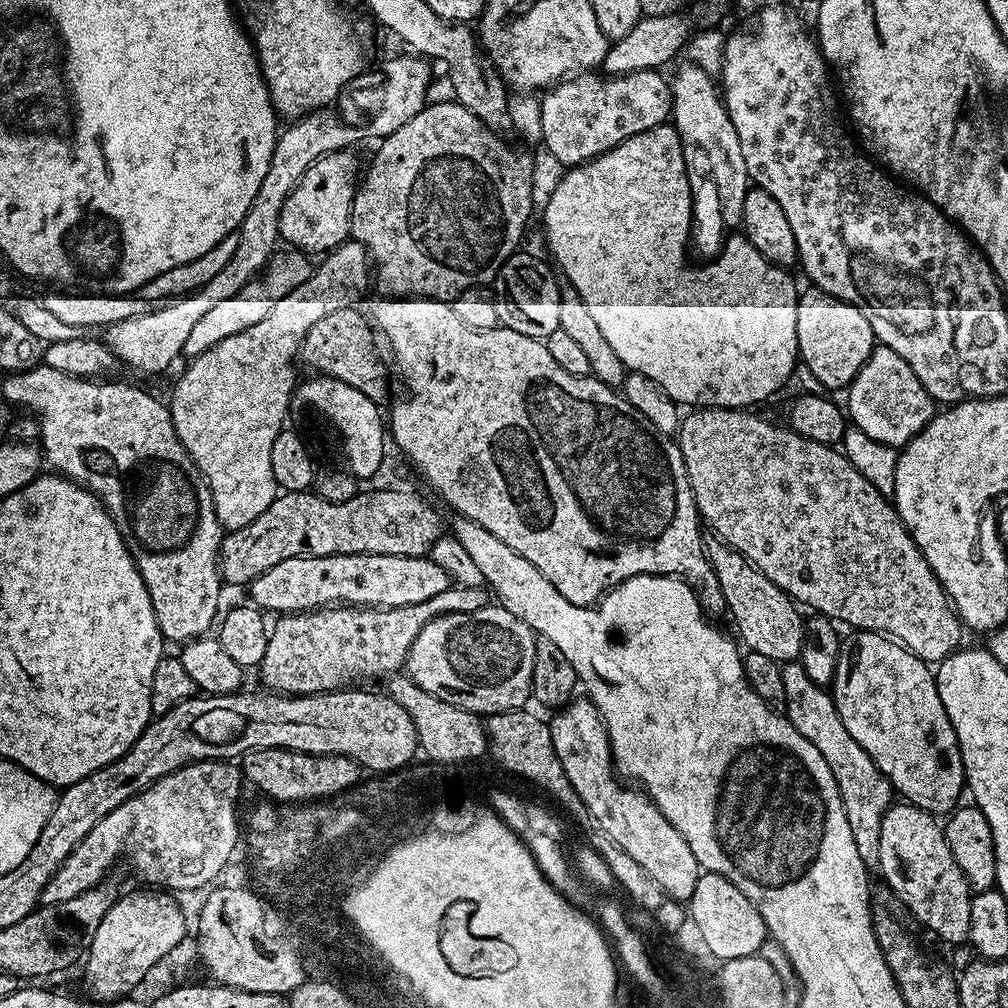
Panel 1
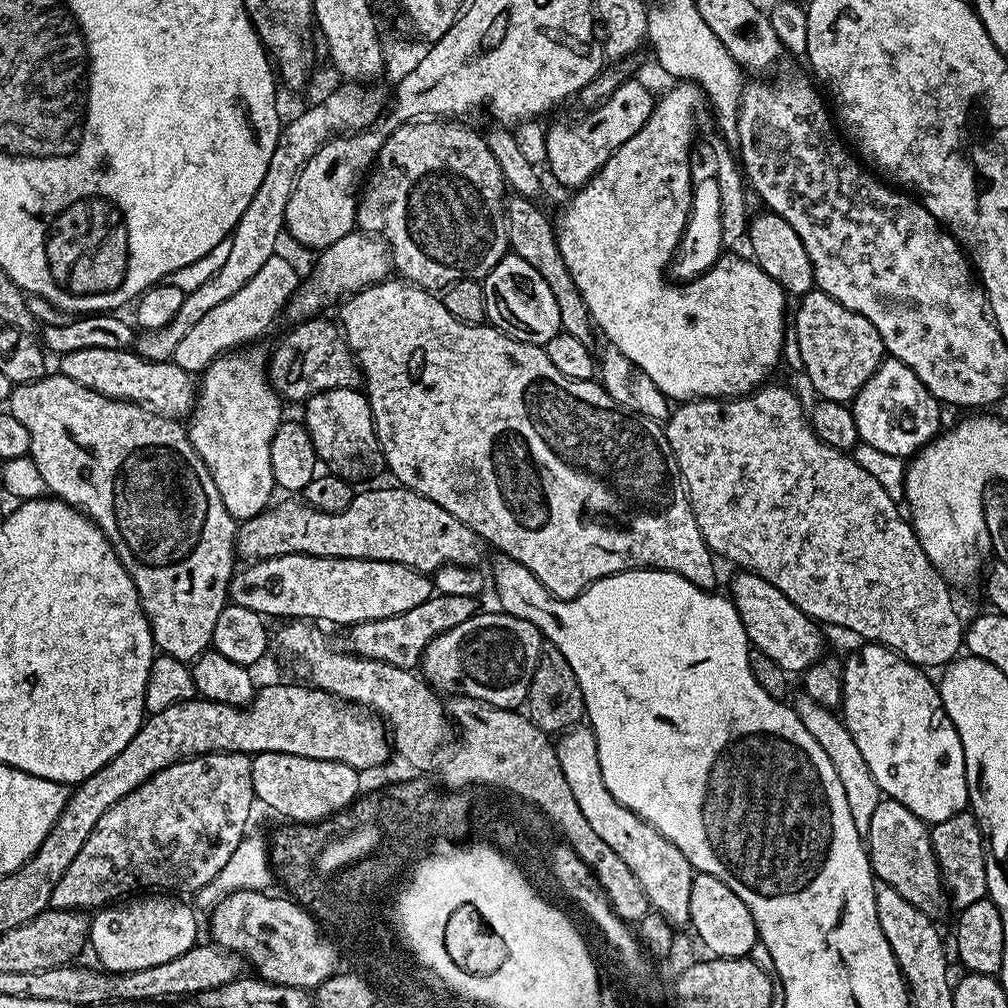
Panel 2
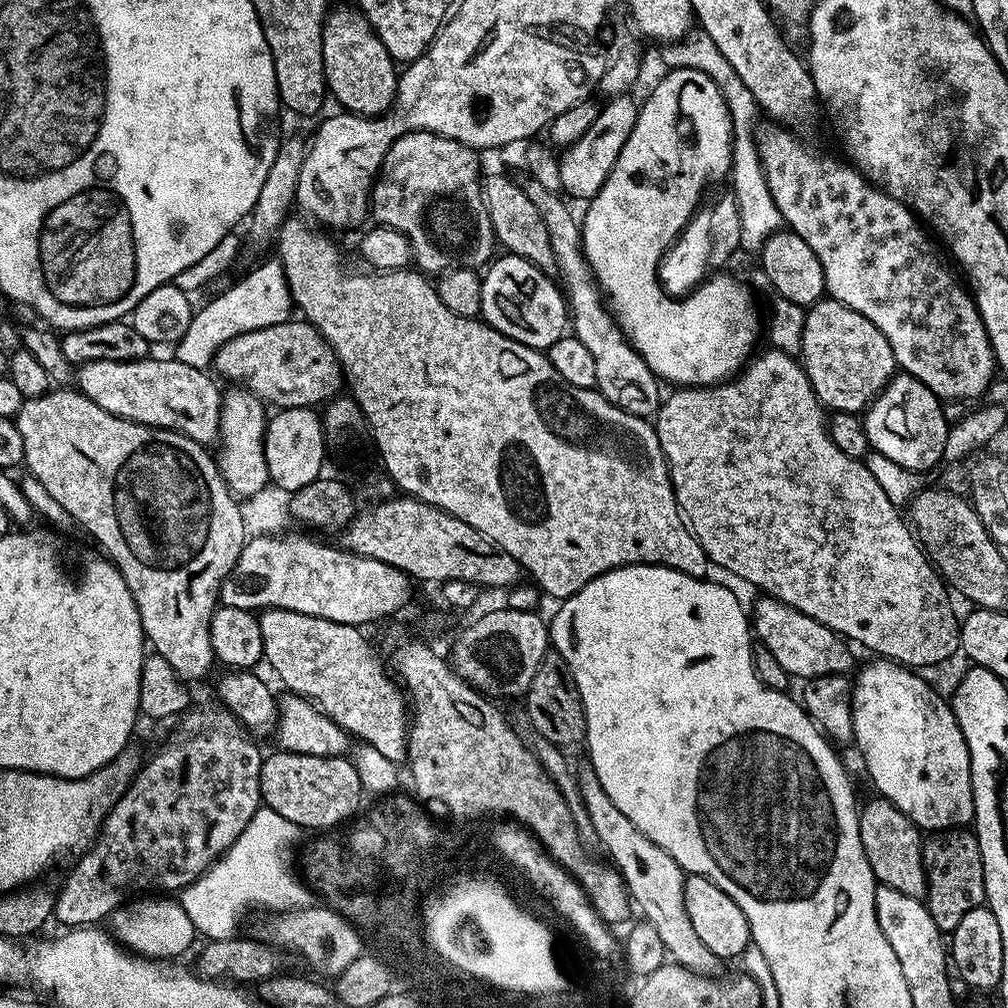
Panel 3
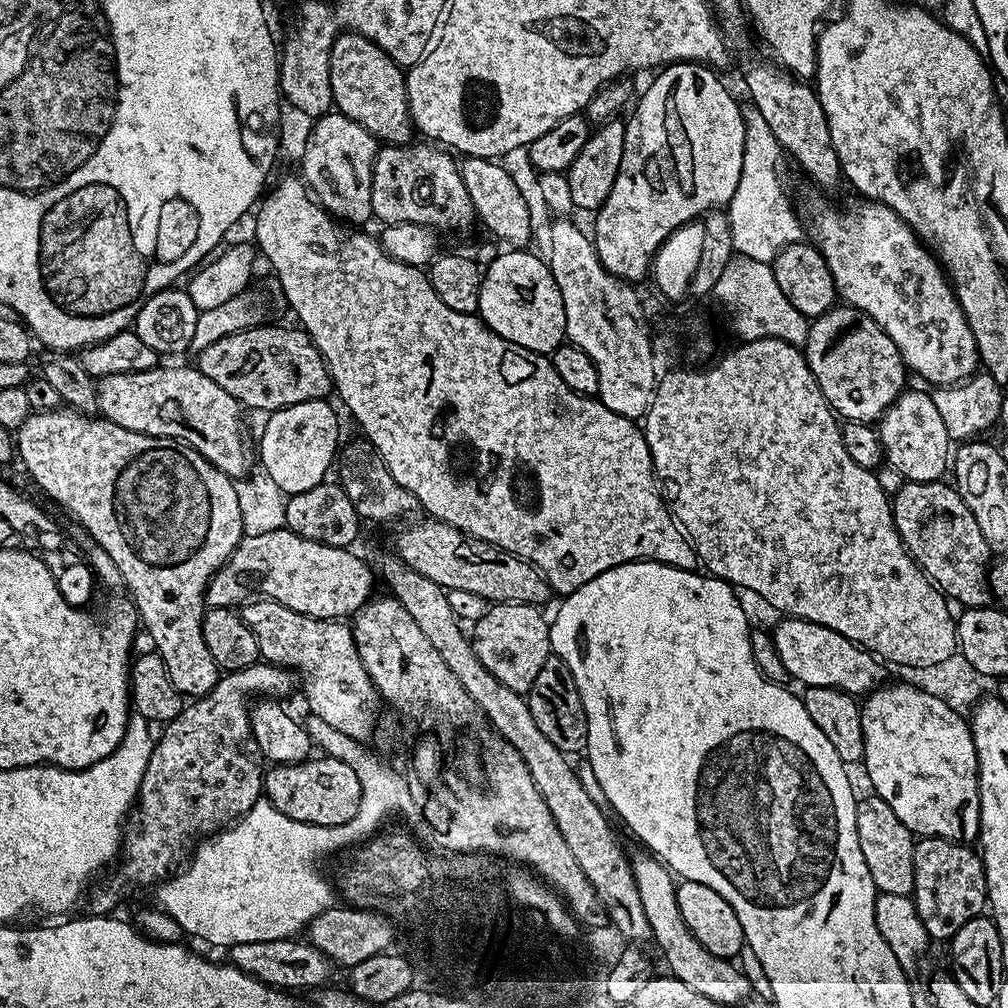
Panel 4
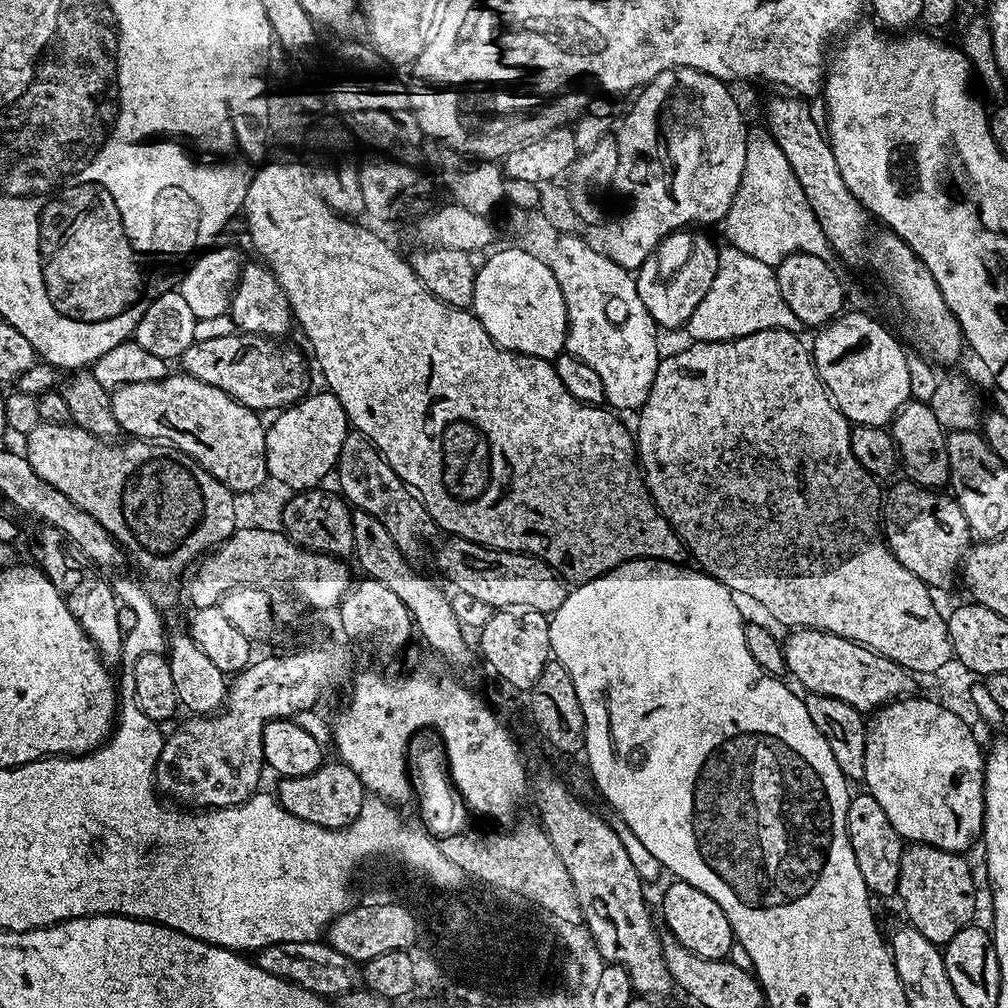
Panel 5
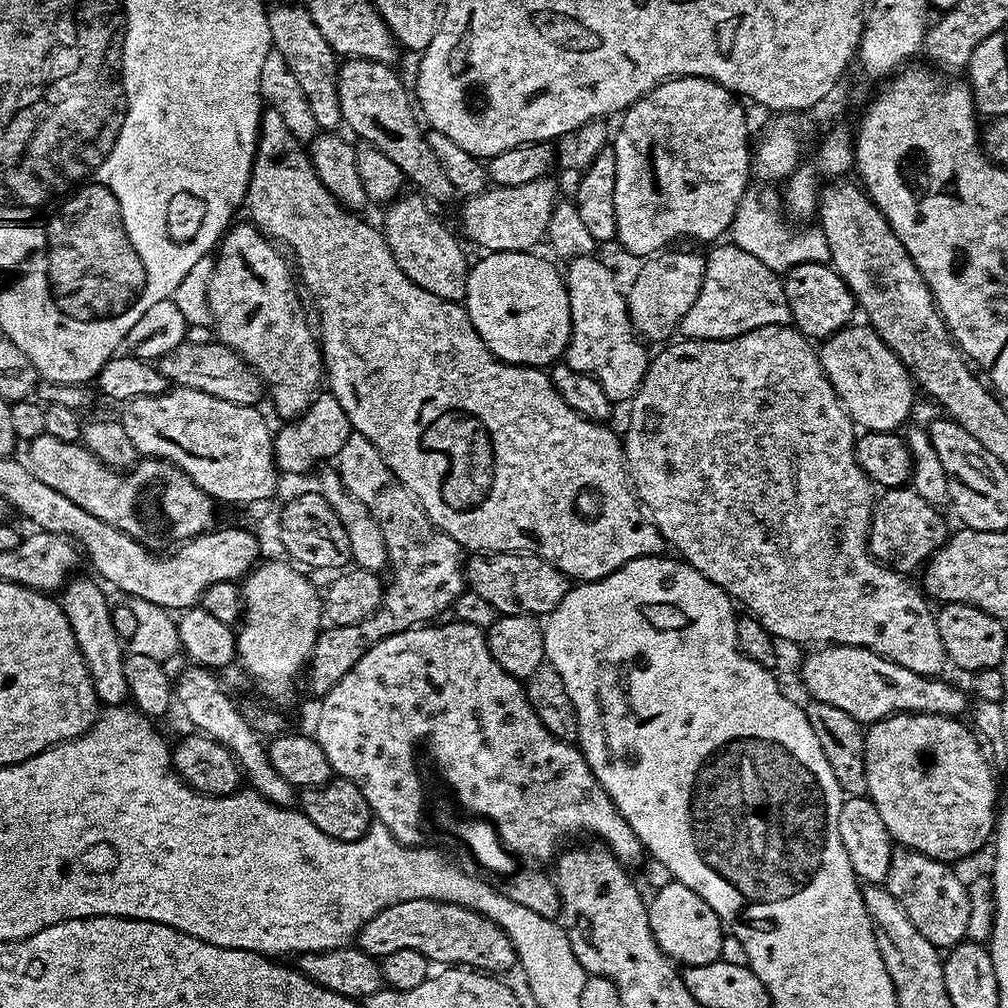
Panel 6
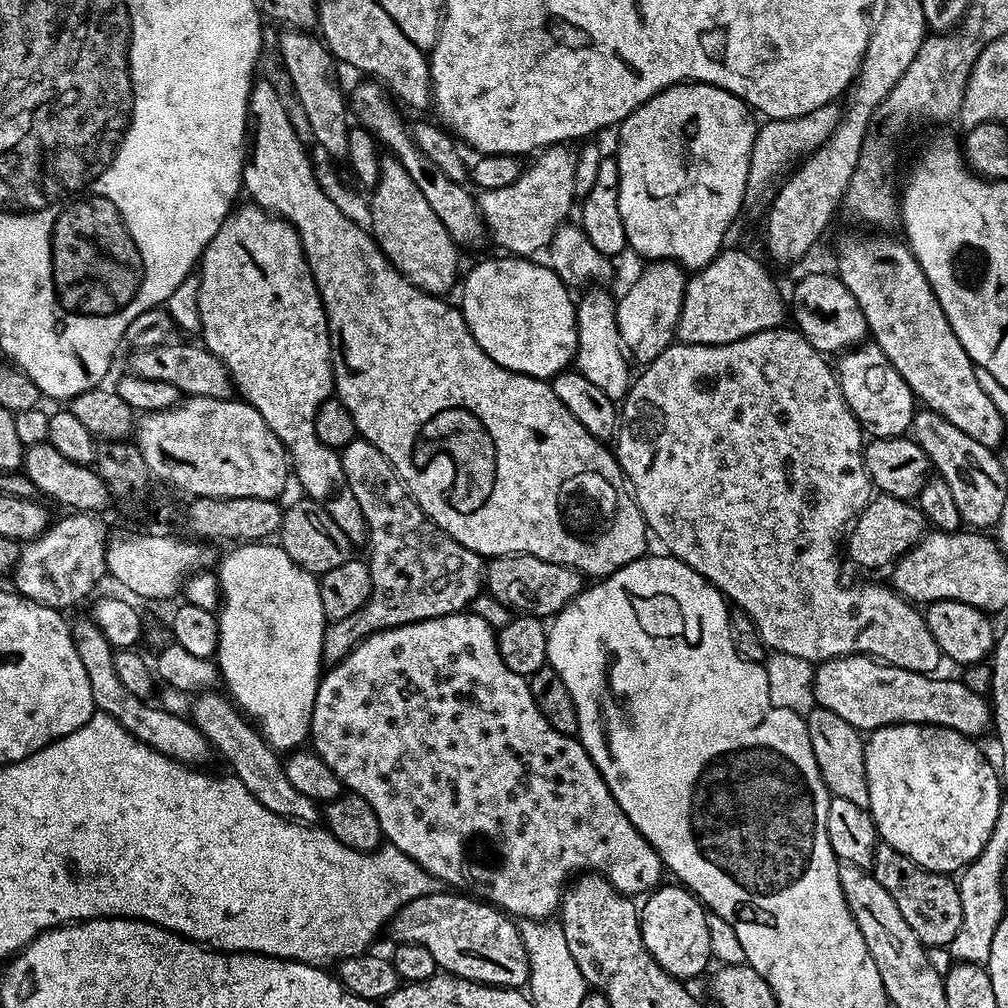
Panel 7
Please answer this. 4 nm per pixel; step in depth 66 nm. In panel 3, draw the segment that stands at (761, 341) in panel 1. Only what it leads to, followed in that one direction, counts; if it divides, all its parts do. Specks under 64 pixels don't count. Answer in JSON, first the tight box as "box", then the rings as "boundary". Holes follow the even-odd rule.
{"box":[580,68,762,386],"boundary":[[[674,68],[665,71],[665,76],[652,88],[652,93],[645,98],[644,104],[639,105],[634,130],[630,138],[626,138],[626,146],[622,146],[622,154],[618,154],[618,162],[614,162],[614,170],[610,170],[610,178],[598,190],[593,200],[587,201],[588,208],[582,215],[580,226],[580,246],[584,249],[584,256],[592,271],[592,277],[600,285],[601,293],[612,313],[616,317],[616,324],[624,332],[624,337],[629,344],[633,344],[638,354],[650,366],[650,370],[661,381],[669,380],[672,386],[707,386],[709,384],[722,384],[733,374],[739,373],[750,357],[757,351],[756,339],[762,336],[762,322],[760,326],[760,312],[756,309],[756,300],[752,297],[753,289],[747,283],[739,284],[732,276],[720,276],[724,274],[712,274],[707,277],[699,286],[695,287],[688,295],[679,298],[669,296],[660,284],[657,276],[660,260],[664,258],[666,251],[677,240],[679,234],[691,220],[693,213],[697,211],[696,203],[704,192],[708,180],[720,180],[729,175],[732,171],[732,119],[730,110],[722,98],[722,90],[702,70],[690,70],[689,68]]]}

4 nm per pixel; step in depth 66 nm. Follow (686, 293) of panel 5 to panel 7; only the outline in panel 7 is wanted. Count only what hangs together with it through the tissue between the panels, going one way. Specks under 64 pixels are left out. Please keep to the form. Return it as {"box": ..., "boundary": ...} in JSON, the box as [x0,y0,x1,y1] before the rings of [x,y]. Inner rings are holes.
{"box":[616,260,689,365],"boundary":[[[654,260],[645,263],[642,276],[627,292],[626,297],[616,300],[616,317],[620,341],[637,365],[649,364],[662,350],[673,343],[682,314],[684,292],[689,277],[685,269],[675,260]],[[685,275],[685,276],[684,276]],[[637,360],[637,361],[636,361]]]}

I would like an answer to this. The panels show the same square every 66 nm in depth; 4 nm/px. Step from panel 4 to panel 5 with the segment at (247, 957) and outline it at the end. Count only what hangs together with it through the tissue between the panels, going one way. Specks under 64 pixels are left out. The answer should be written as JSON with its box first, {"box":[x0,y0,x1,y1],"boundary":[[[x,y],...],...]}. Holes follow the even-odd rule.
{"box":[256,940,360,998],"boundary":[[[307,940],[306,942],[274,943],[257,951],[256,964],[286,981],[301,985],[311,993],[318,993],[325,998],[335,998],[350,989],[357,987],[360,982],[360,966],[328,945],[324,940]]]}

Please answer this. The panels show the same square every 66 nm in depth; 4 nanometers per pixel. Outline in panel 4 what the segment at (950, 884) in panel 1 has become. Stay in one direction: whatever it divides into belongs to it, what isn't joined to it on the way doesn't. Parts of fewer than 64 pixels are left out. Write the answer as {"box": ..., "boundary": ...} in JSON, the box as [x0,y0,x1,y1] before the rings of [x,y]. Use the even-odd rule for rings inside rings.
{"box":[856,794,914,895],"boundary":[[[868,794],[868,797],[857,799],[856,825],[858,826],[858,842],[862,846],[862,858],[866,858],[866,866],[870,870],[870,878],[874,882],[877,893],[912,895],[912,845],[914,833],[902,826],[898,814],[886,806],[882,797]]]}

